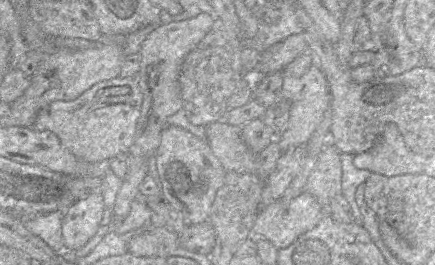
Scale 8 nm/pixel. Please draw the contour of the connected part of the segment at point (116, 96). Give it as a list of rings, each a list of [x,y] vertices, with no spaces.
[[[117,76],[93,85],[74,100],[50,103],[40,110],[32,126],[53,132],[62,146],[81,161],[110,161],[116,155],[130,151],[142,102],[138,76]]]

